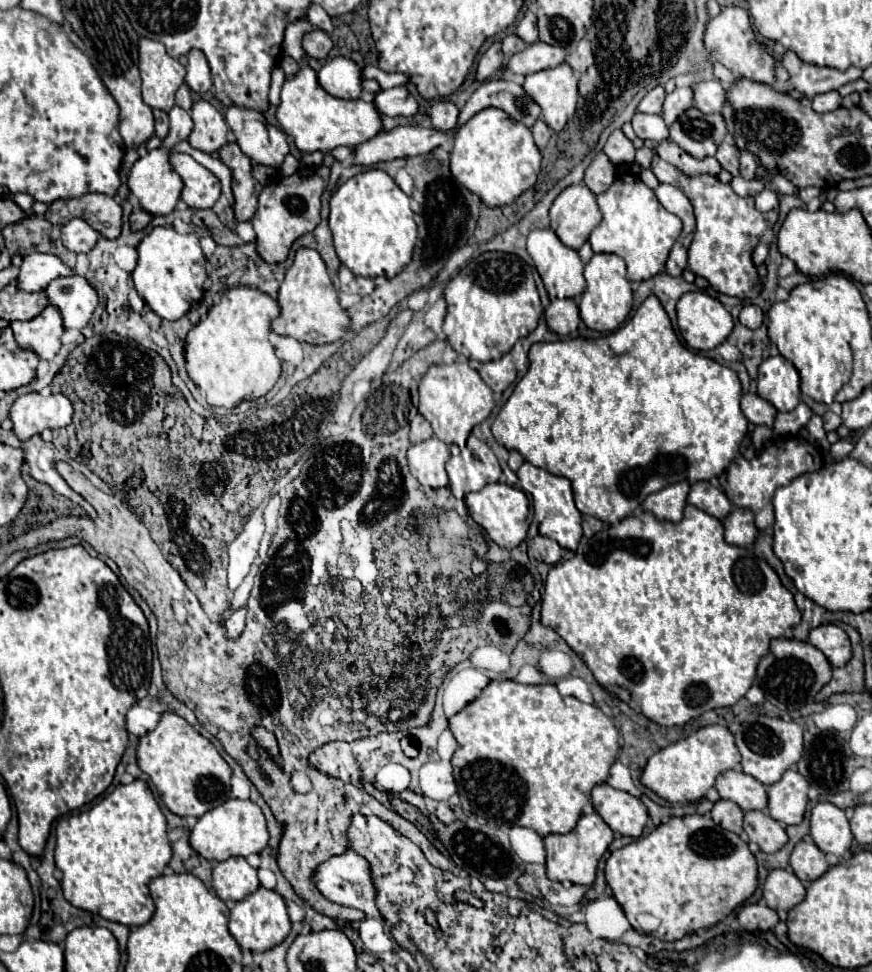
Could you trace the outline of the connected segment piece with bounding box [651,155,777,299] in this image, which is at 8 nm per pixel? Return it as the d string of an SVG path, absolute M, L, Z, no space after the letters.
M657 155L653 157L651 171L659 179L659 183L669 183L683 191L695 209L697 229L689 247L689 269L695 275L705 277L717 293L725 293L739 299L757 297L761 285L757 281L757 271L751 261L751 253L759 243L763 231L773 227L773 223L777 221L777 211L761 213L755 209L753 197L739 197L729 185L721 183L713 175L685 177Z

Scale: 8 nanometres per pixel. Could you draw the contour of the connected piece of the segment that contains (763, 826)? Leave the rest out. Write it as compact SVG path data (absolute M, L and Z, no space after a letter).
M747 811L743 829L749 835L749 841L757 843L765 853L775 853L787 843L783 825L763 811Z

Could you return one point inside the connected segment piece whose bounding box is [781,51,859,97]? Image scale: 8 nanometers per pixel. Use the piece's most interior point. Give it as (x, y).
(808, 79)

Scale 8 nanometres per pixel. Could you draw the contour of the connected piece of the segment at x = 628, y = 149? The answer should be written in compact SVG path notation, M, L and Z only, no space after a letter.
M615 129L615 131L609 135L603 151L605 151L605 155L609 157L609 161L615 163L615 165L633 163L633 161L635 161L636 148L633 147L633 143L623 135L621 129Z

